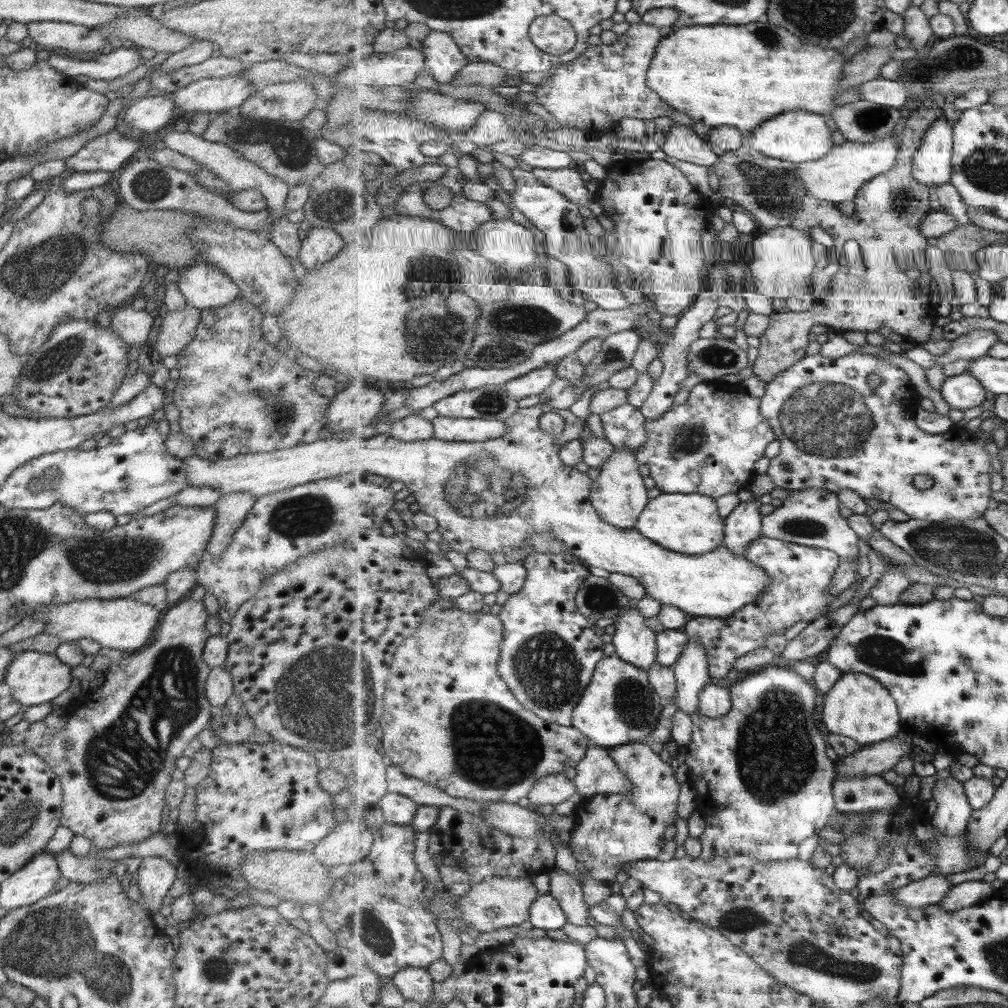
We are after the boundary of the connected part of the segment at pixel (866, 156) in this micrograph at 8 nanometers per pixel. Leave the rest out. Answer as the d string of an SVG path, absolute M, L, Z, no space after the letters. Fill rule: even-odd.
M891 135L871 143L845 141L842 145L834 146L821 160L797 165L797 177L802 187L814 198L833 203L835 206L843 201L854 202L863 185L897 166L899 141L900 138L892 138Z

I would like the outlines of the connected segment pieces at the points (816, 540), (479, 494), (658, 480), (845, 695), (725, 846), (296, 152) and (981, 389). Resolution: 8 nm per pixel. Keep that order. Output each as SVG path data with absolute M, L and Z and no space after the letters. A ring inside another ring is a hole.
M827 489L793 490L779 508L764 516L762 536L813 548L825 548L836 552L842 561L857 562L859 535L849 526L847 519L839 514L842 505L838 493Z
M540 402L532 407L519 408L511 418L504 421L508 433L483 442L453 442L431 437L427 440L403 442L393 438L382 429L375 436L363 439L357 434L327 436L321 440L300 444L271 452L238 454L231 458L209 460L197 455L183 458L188 485L216 488L221 495L244 492L258 496L274 493L290 486L348 473L373 473L393 481L404 483L414 495L421 510L434 516L439 523L438 532L449 547L466 558L471 551L493 554L502 552L509 563L524 562L524 548L528 538L537 533L553 530L556 537L573 551L585 566L605 568L612 573L635 577L647 589L648 595L659 600L662 606L675 606L689 617L728 618L753 603L766 591L772 576L745 555L735 554L724 544L711 552L692 555L681 554L649 540L641 531L625 529L605 522L592 505L594 480L589 474L567 466L560 457L561 447L570 440L577 440L585 430L585 421L579 420L571 410L557 410ZM545 412L555 412L564 420L565 426L557 437L541 430L539 418Z
M701 382L695 385L685 403L674 404L659 420L647 419L647 440L638 453L639 464L646 464L649 476L663 493L699 493L715 499L747 488L755 476L755 462L763 458L763 450L777 438L762 415L761 399L746 393L740 386Z
M843 673L837 685L826 694L822 708L824 725L833 734L848 736L862 746L890 740L906 730L896 698L871 675Z
M769 665L766 670L748 676L736 682L729 688L732 695L732 709L724 717L711 718L709 715L693 713L692 719L694 729L691 744L687 745L686 764L689 772L693 774L693 780L697 791L696 802L697 810L702 814L706 821L704 832L699 836L702 844L701 857L705 860L713 860L718 856L735 856L736 854L750 854L759 862L781 862L782 860L791 860L799 856L799 846L803 840L821 834L821 830L828 825L829 819L837 815L836 798L833 794L833 783L837 777L836 761L827 756L827 742L823 734L817 728L815 722L817 708L817 690L809 680L805 680L801 674L797 674L793 667L783 669L777 665Z
M239 108L214 113L213 120L207 124L202 138L208 142L217 142L239 149L239 155L259 166L266 174L279 178L287 185L297 186L313 182L324 170L325 163L318 160L314 142L316 134L305 130L300 121L260 121L241 116ZM243 147L243 148L242 148Z
M970 372L946 378L941 387L942 395L953 410L969 410L982 406L987 400L987 389Z

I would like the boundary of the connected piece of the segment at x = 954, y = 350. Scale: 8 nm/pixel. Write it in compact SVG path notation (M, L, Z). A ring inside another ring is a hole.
M975 330L950 341L950 349L942 355L935 356L933 365L984 357L997 341L999 341L999 336L994 330Z

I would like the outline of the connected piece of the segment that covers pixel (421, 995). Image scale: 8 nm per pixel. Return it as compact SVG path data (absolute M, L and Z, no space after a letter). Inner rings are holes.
M416 966L400 968L391 978L406 999L425 1006L434 995L434 978L428 969Z

